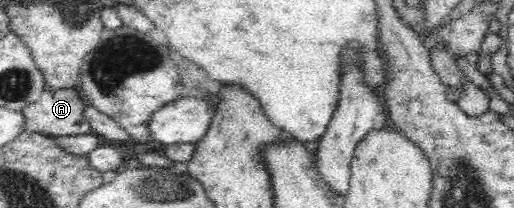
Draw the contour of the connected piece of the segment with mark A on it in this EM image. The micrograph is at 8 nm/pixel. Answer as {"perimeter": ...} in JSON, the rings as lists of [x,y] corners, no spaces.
{"perimeter":[[[78,88],[47,89],[40,98],[22,108],[24,129],[30,134],[72,137],[91,133],[83,117],[84,99]]]}

